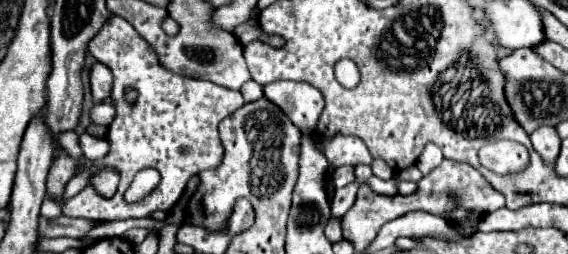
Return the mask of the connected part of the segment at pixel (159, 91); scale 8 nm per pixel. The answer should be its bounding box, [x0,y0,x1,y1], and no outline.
[64,17,244,221]

